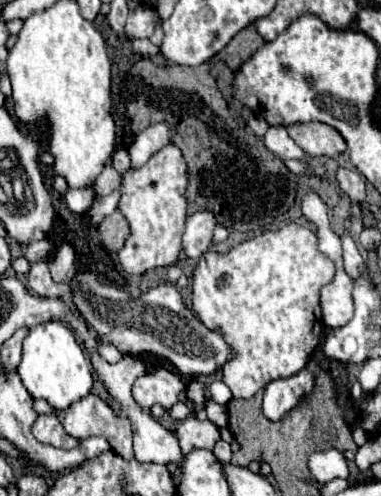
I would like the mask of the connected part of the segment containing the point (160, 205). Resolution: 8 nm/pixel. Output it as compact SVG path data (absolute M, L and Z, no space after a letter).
M167 143L161 147L143 167L129 169L125 173L119 173L115 167L105 167L105 171L97 179L97 195L109 193L119 189L121 199L117 209L125 215L129 223L129 237L125 245L119 249L119 265L125 273L141 275L145 271L157 269L157 267L169 267L179 259L179 253L183 249L183 233L187 223L187 209L189 201L185 197L187 191L187 163L183 159L183 153L173 143Z

